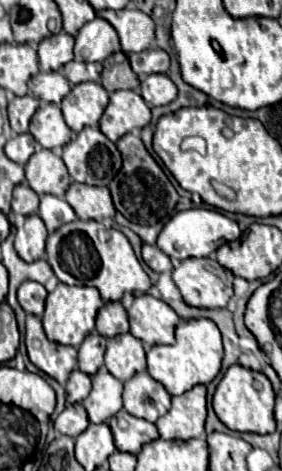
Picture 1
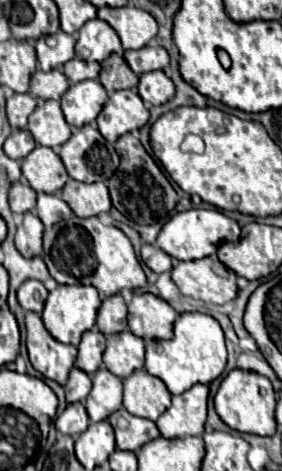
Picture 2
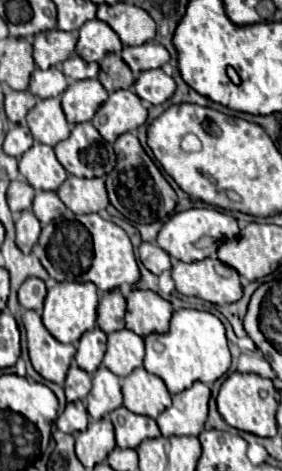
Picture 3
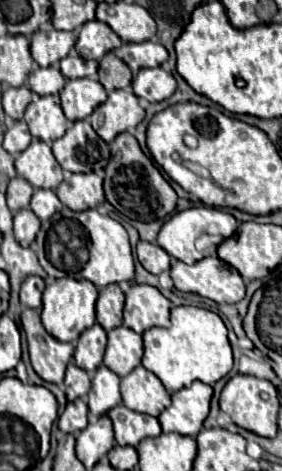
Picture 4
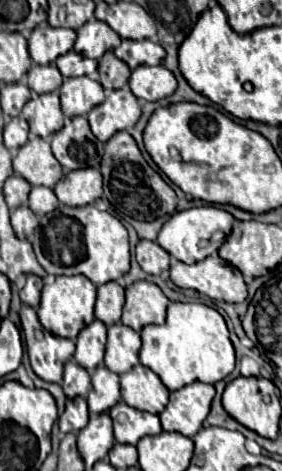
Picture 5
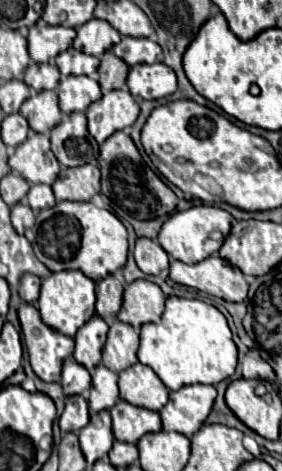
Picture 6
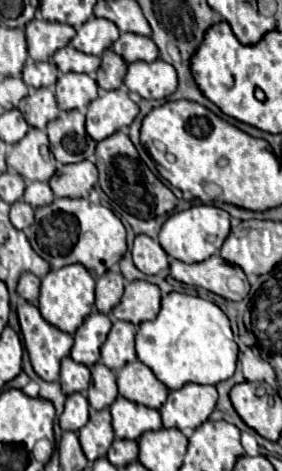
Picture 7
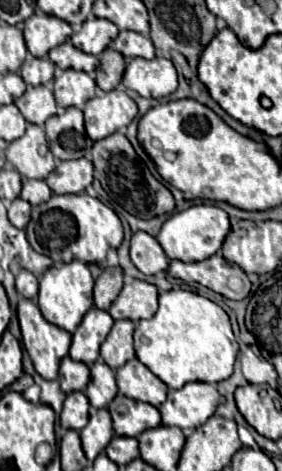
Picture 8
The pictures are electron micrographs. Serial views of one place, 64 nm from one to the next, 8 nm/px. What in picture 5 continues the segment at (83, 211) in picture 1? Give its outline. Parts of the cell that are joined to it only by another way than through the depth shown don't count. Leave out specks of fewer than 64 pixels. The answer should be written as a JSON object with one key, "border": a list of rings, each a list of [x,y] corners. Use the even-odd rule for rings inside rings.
{"border":[[[96,168],[66,172],[54,186],[56,198],[66,206],[86,206],[102,196],[102,174]]]}

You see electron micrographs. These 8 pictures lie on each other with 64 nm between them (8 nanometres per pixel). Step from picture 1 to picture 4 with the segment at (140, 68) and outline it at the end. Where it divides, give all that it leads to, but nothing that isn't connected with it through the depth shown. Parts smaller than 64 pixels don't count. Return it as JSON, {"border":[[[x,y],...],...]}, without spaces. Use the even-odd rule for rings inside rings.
{"border":[[[124,42],[114,54],[136,74],[140,68],[154,68],[168,60],[168,50],[158,42]]]}

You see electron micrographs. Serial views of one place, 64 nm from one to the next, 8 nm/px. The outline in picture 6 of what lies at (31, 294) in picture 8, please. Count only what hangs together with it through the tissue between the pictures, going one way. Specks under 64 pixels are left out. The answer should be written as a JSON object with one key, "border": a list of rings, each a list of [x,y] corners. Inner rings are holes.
{"border":[[[24,274],[22,282],[20,282],[20,298],[26,300],[28,304],[36,304],[38,302],[38,292],[40,292],[40,284],[42,280],[34,274]]]}

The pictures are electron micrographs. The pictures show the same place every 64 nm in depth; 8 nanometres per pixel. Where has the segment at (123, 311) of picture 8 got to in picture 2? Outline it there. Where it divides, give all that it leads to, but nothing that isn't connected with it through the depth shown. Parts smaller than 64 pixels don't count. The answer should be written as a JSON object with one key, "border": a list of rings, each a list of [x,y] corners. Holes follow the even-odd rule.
{"border":[[[150,292],[134,294],[128,304],[128,328],[140,338],[172,338],[172,324],[176,316],[178,312],[168,302]]]}

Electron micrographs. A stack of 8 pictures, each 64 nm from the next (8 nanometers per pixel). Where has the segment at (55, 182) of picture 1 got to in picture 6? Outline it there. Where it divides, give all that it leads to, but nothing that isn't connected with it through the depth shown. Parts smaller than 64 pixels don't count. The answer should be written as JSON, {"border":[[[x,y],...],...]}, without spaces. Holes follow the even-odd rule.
{"border":[[[30,130],[28,138],[16,146],[8,164],[30,184],[52,184],[60,172],[60,164],[56,156],[52,156],[48,136],[34,130]]]}

